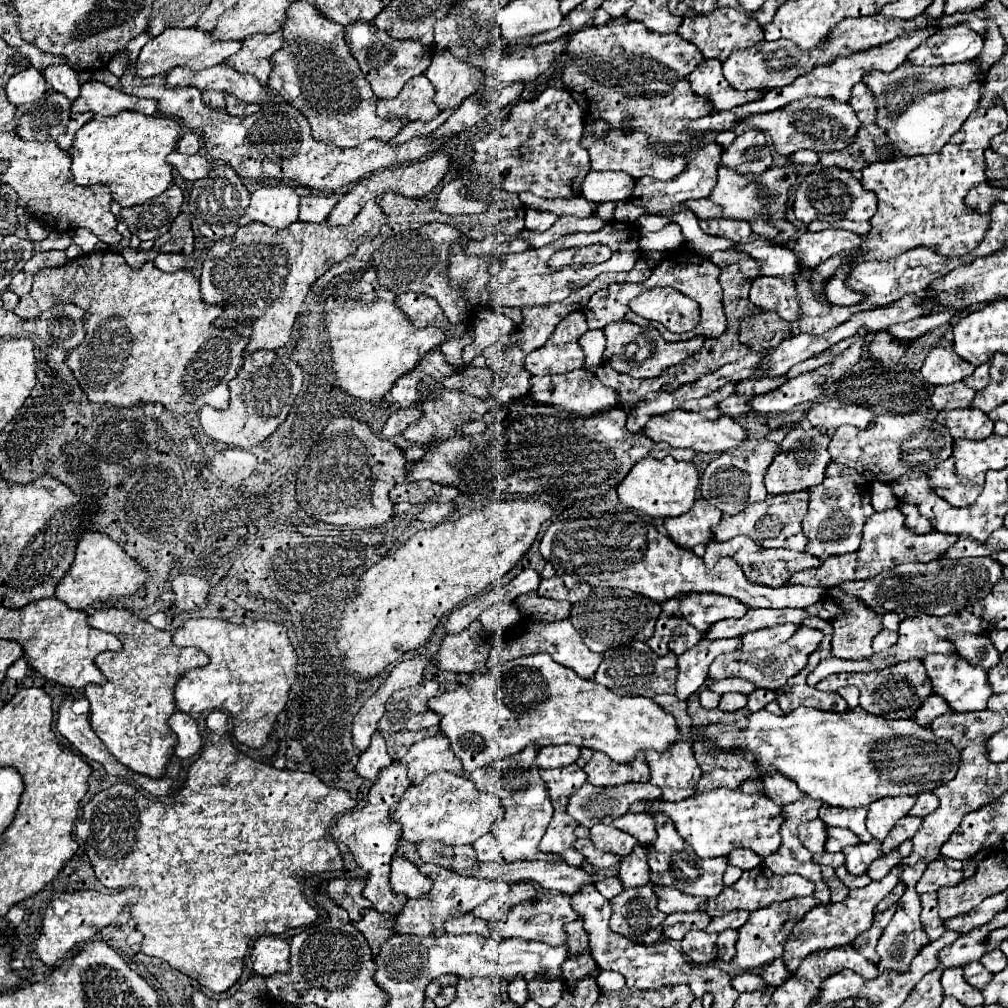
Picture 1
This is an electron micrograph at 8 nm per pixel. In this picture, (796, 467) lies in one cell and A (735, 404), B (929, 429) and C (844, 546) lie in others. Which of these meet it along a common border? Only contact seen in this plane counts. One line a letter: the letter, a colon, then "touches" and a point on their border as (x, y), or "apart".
A: apart
B: touches (829, 449)
C: touches (823, 478)

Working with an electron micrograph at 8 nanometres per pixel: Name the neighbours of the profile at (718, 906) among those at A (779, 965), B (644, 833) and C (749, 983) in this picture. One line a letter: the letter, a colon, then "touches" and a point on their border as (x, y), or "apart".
A: apart
B: apart
C: apart

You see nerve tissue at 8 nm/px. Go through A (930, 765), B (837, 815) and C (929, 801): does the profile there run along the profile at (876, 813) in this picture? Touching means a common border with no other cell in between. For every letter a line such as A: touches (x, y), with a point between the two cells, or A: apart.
A: touches (891, 796)
B: touches (865, 824)
C: touches (912, 805)

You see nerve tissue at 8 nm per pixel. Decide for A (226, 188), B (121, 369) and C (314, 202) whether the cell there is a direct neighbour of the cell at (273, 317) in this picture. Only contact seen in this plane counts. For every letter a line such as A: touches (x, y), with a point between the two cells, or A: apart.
A: touches (228, 237)
B: touches (220, 315)
C: touches (311, 221)

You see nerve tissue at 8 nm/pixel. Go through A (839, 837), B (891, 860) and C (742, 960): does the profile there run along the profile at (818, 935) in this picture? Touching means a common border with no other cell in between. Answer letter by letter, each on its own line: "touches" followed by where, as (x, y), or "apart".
A: apart
B: touches (886, 873)
C: touches (794, 925)

